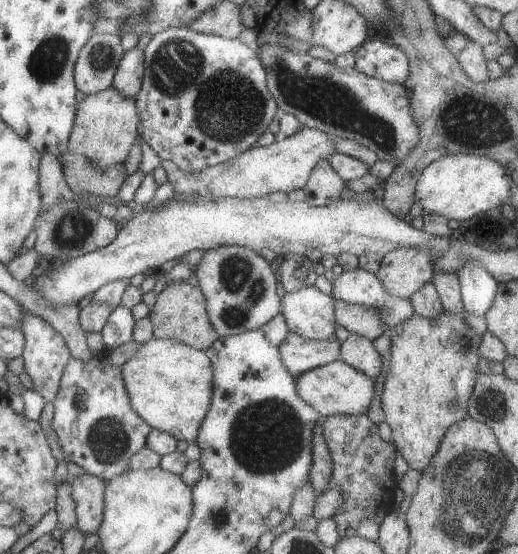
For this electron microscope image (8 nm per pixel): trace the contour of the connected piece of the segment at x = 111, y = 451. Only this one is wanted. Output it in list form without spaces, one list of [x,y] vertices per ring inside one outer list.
[[[106,350],[93,353],[93,357],[85,362],[73,357],[67,361],[52,405],[54,408],[52,429],[58,437],[64,460],[81,466],[86,473],[104,482],[128,470],[126,466],[129,457],[146,445],[148,432],[152,429],[132,409],[122,379],[122,368],[109,364]]]

